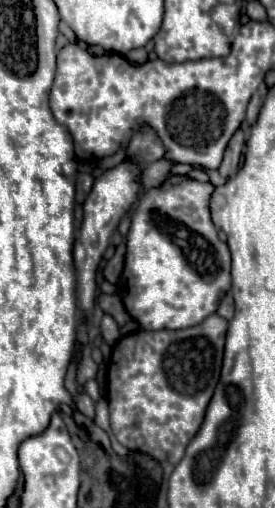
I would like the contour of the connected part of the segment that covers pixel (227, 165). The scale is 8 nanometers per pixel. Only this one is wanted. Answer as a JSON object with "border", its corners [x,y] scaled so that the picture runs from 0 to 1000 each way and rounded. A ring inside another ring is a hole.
{"border":[[[862,256],[840,272],[840,280],[825,283],[825,295],[818,295],[818,311],[796,327],[796,343],[811,350],[833,350],[862,339],[869,331],[869,315],[876,315],[876,295],[884,295],[884,283],[891,283],[891,264],[884,256]]]}

